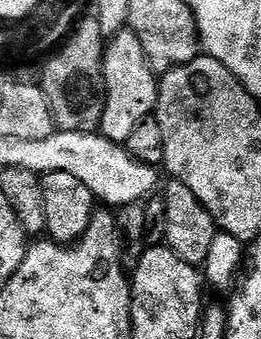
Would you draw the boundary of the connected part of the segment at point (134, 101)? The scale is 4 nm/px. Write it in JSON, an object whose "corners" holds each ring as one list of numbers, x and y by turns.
{"corners":[[129,29,109,36,106,52,102,54,102,68,106,82,106,104,100,133,108,141,125,144,140,121,151,118,158,106,159,76,150,68,140,37]]}

